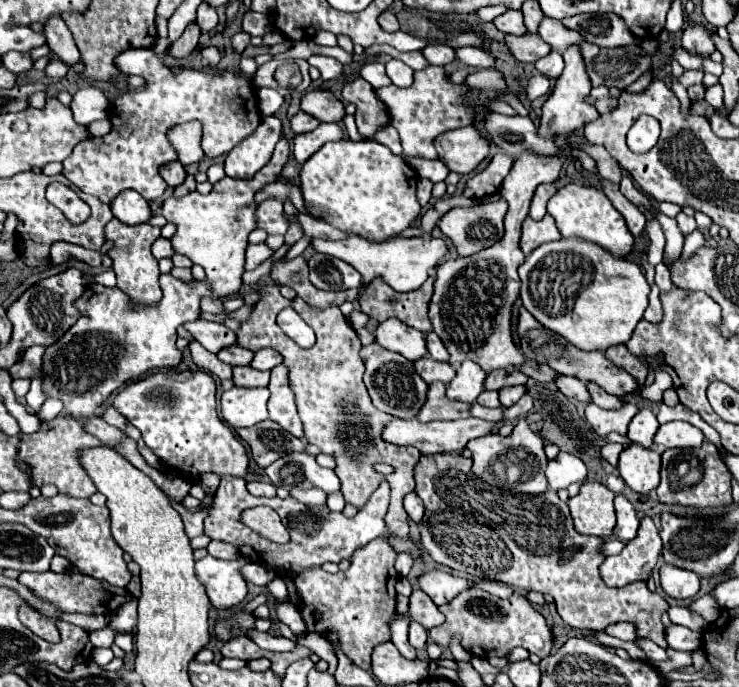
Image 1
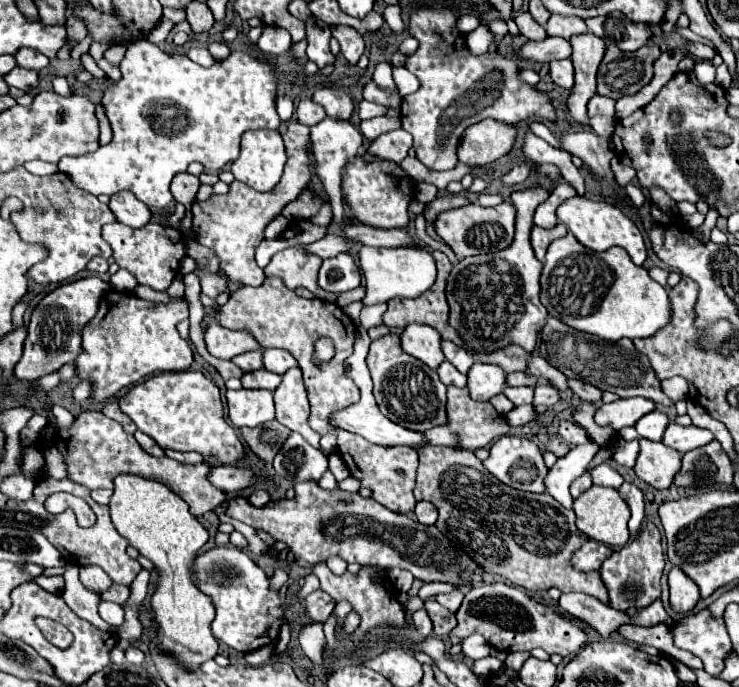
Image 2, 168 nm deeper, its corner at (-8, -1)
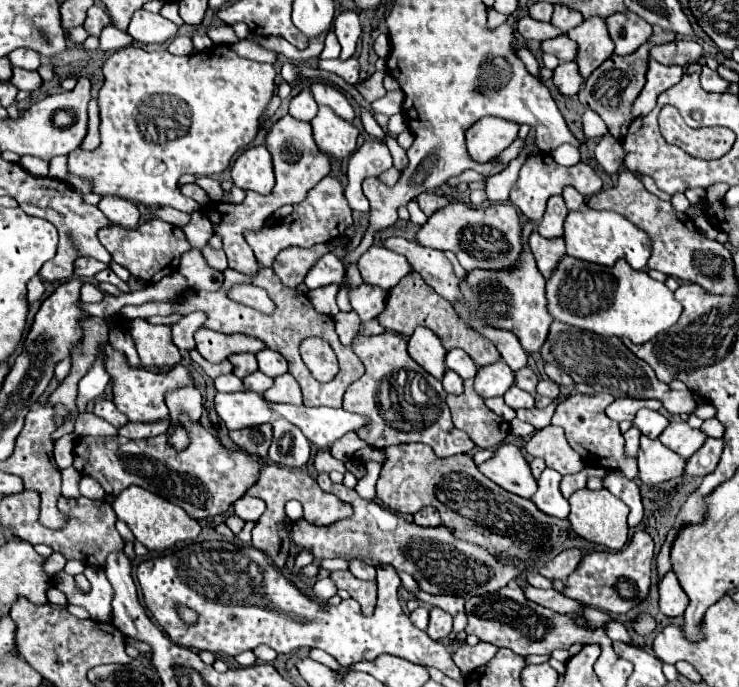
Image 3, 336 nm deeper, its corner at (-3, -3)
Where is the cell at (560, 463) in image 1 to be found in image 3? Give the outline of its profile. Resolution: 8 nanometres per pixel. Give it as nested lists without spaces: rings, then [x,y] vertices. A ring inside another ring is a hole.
[[[545,469],[537,481],[539,489],[531,499],[543,513],[565,519],[569,515],[569,503],[561,495],[559,483],[561,483],[561,473],[557,473],[555,469]]]

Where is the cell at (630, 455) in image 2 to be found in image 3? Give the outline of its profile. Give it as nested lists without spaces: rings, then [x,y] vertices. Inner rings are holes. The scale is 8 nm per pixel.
[[[631,427],[623,437],[625,437],[625,453],[629,457],[635,457],[637,449],[639,449],[639,437],[641,437],[641,433],[635,427]]]

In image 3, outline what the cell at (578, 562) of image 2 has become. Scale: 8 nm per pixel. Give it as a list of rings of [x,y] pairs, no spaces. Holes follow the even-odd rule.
[[[567,549],[567,551],[561,551],[559,555],[555,555],[551,561],[547,561],[539,571],[541,575],[545,575],[547,579],[555,581],[555,579],[567,579],[581,563],[583,559],[583,553],[579,549]]]

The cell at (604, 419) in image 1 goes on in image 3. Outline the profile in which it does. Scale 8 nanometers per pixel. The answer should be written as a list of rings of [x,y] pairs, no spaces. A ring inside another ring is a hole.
[[[623,397],[623,399],[615,399],[605,409],[605,413],[607,413],[609,419],[621,423],[621,421],[633,421],[635,413],[639,409],[643,409],[643,407],[657,411],[661,407],[661,401],[657,401],[657,399],[631,399],[631,397]]]

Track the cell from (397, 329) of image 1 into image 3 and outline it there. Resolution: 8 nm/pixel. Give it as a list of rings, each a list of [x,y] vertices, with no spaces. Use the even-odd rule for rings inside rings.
[[[417,327],[409,339],[409,355],[415,363],[419,363],[427,373],[441,379],[445,371],[445,347],[441,345],[439,337],[433,335],[427,327]]]

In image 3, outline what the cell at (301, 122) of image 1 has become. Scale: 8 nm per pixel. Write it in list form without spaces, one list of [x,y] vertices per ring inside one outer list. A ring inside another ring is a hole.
[[[303,89],[297,97],[289,103],[289,115],[299,121],[311,121],[317,115],[317,103],[309,89]]]

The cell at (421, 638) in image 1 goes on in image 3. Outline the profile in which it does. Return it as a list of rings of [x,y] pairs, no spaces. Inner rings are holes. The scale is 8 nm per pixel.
[[[417,607],[415,611],[409,613],[409,619],[411,619],[411,623],[413,623],[417,629],[425,631],[425,629],[427,629],[427,621],[429,621],[429,609],[427,609],[427,607]]]

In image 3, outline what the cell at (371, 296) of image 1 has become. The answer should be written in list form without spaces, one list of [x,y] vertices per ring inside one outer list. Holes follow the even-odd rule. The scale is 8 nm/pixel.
[[[411,271],[411,275],[407,275],[407,279],[403,279],[403,283],[399,283],[397,287],[393,287],[389,291],[389,299],[387,299],[387,307],[383,309],[383,313],[377,317],[377,321],[387,329],[387,331],[393,331],[393,333],[399,333],[399,335],[405,335],[409,337],[415,327],[423,325],[423,327],[429,327],[443,343],[445,349],[463,349],[473,361],[475,365],[491,365],[491,363],[497,363],[501,361],[501,355],[497,351],[497,347],[481,337],[479,333],[473,333],[469,331],[463,321],[459,319],[459,315],[455,313],[455,309],[451,307],[451,303],[447,299],[443,299],[435,289],[431,289],[419,273]]]

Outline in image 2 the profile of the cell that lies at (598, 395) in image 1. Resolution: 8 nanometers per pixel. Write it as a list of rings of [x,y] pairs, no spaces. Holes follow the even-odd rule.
[[[570,379],[570,381],[568,381],[568,387],[570,387],[572,393],[576,393],[582,401],[600,403],[600,399],[602,399],[602,391],[600,391],[600,389],[592,387],[592,385],[588,385],[588,383],[582,383],[582,381],[578,381],[578,379]]]

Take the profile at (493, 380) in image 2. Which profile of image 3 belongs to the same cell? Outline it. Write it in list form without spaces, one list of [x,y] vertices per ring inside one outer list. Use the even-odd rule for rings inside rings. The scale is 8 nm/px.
[[[503,361],[487,367],[479,367],[473,383],[475,393],[481,395],[483,399],[501,397],[511,385],[513,385],[513,373]]]

